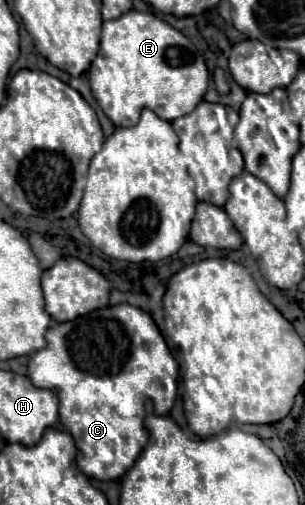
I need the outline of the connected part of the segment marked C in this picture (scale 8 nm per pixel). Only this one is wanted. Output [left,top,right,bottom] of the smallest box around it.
[28,303,178,481]

